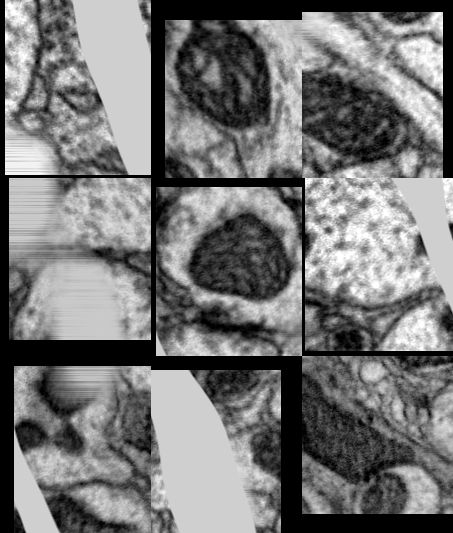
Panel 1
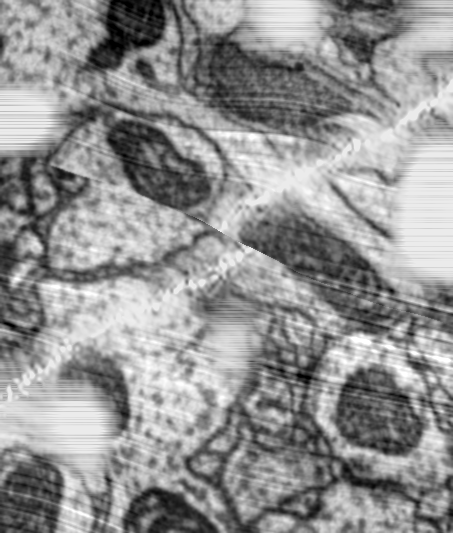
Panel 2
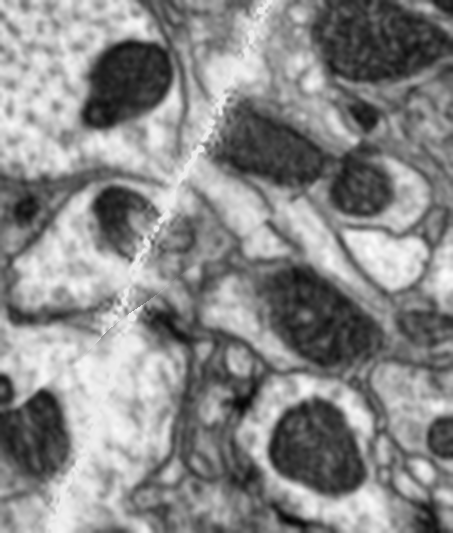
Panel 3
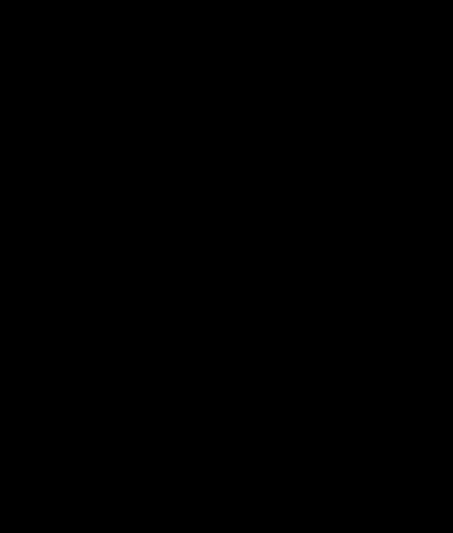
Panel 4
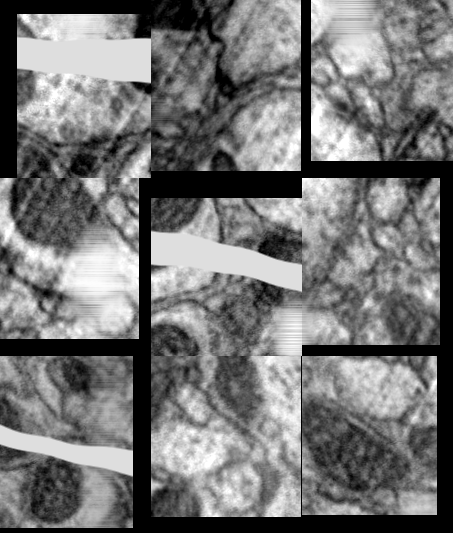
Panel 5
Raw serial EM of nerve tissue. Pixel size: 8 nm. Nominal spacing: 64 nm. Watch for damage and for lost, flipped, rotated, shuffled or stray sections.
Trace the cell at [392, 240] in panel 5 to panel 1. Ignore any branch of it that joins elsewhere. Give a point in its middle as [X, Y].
[81, 102]

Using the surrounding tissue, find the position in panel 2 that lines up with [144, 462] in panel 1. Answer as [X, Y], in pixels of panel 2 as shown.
[211, 100]

